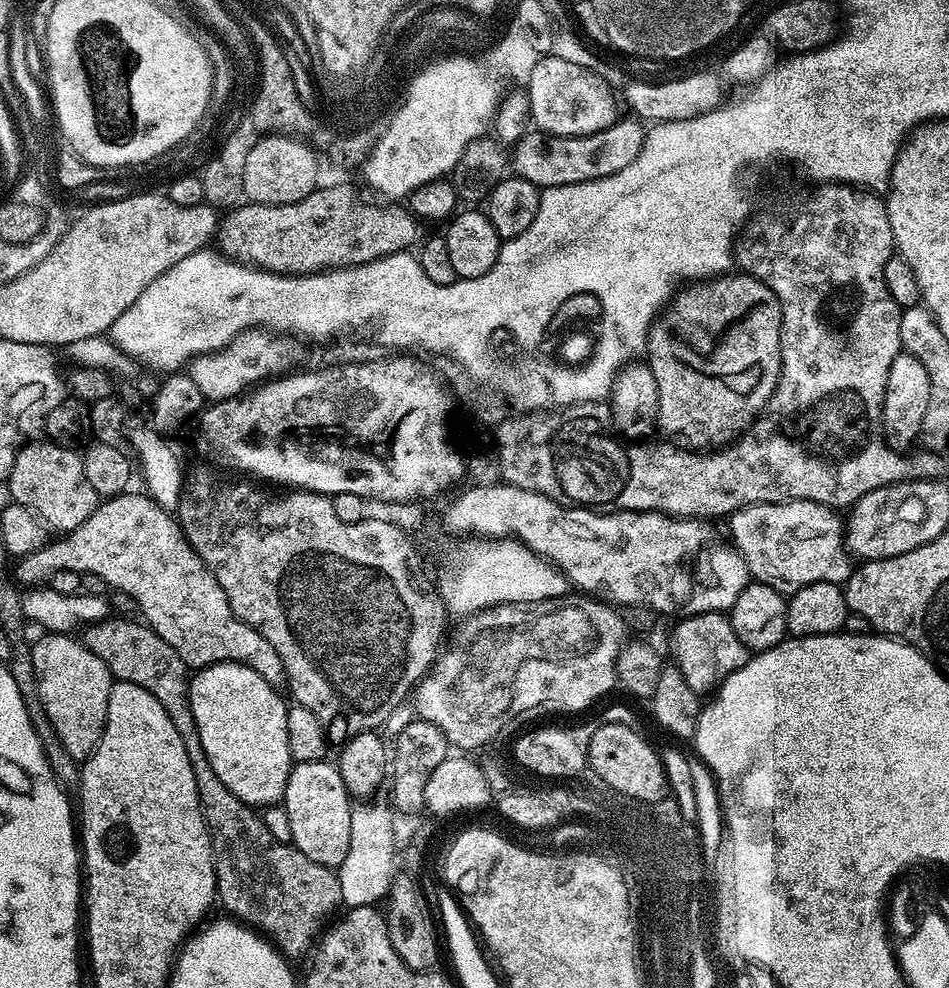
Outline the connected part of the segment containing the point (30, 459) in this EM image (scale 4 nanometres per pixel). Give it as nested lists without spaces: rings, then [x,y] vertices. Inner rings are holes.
[[[29,442],[17,452],[14,466],[8,471],[6,487],[13,501],[31,508],[49,529],[67,534],[74,531],[90,514],[94,514],[98,497],[94,486],[86,482],[81,453],[51,442]]]

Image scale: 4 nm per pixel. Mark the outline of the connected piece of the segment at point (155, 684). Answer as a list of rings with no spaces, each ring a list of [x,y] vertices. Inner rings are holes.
[[[105,618],[87,625],[83,629],[82,643],[94,654],[98,654],[102,662],[106,662],[116,680],[134,682],[142,686],[142,690],[150,690],[150,694],[154,694],[154,698],[162,702],[166,714],[170,714],[178,734],[182,734],[186,754],[190,754],[194,782],[198,786],[200,807],[204,810],[204,820],[208,823],[208,833],[212,839],[212,860],[216,864],[216,895],[219,907],[224,907],[229,917],[235,918],[239,923],[259,932],[261,936],[271,941],[285,957],[304,955],[307,957],[310,949],[317,943],[318,937],[325,931],[326,925],[337,915],[336,907],[341,907],[342,886],[339,875],[318,862],[310,862],[310,858],[306,858],[306,854],[302,854],[302,850],[298,850],[292,844],[277,844],[274,834],[266,830],[263,815],[253,805],[242,803],[228,789],[226,782],[222,782],[222,778],[214,774],[214,766],[210,766],[206,750],[202,750],[202,738],[198,738],[198,726],[190,710],[188,693],[190,669],[180,655],[156,631],[148,627],[147,623],[139,619],[136,619],[137,621],[112,619]]]

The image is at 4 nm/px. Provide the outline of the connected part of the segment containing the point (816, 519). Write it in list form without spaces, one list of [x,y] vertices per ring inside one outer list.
[[[782,500],[778,504],[751,504],[733,512],[731,543],[746,562],[753,581],[785,594],[797,592],[807,584],[830,582],[845,585],[854,571],[854,560],[846,543],[846,524],[839,511],[809,500]]]

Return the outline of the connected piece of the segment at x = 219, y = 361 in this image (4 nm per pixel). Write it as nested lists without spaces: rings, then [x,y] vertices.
[[[257,326],[248,329],[247,332],[239,332],[229,344],[225,344],[216,352],[204,352],[200,356],[192,357],[186,368],[186,375],[202,390],[205,401],[235,400],[241,394],[247,393],[253,386],[267,381],[269,378],[279,378],[293,371],[292,363],[296,360],[297,341],[288,334],[277,334],[272,330],[265,330]]]

